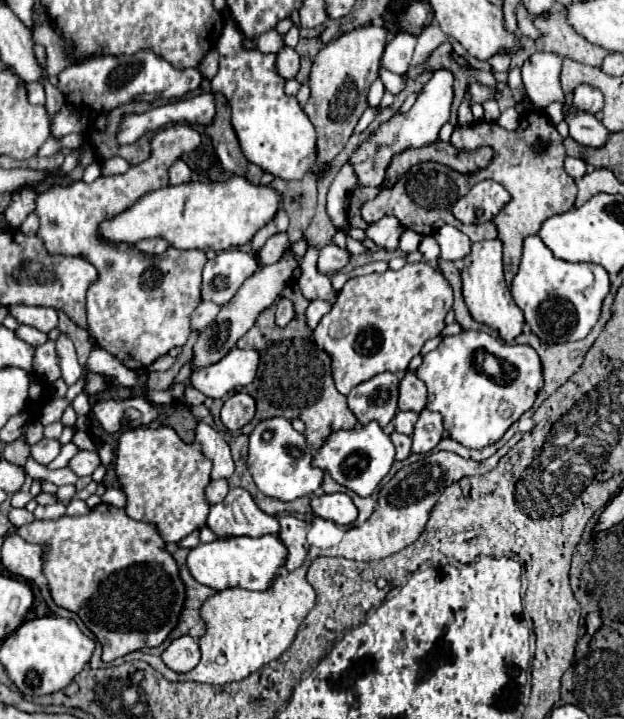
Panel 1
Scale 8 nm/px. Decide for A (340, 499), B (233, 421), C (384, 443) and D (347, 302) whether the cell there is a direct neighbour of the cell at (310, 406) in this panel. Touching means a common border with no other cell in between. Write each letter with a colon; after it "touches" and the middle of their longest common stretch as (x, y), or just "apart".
A: apart
B: touches (253, 398)
C: touches (331, 433)
D: touches (330, 364)

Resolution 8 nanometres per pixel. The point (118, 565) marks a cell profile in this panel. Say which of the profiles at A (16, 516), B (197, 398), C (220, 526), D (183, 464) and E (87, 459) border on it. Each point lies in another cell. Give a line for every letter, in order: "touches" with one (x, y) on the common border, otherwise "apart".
A: touches (25, 523)
B: apart
C: apart
D: touches (147, 523)
E: apart

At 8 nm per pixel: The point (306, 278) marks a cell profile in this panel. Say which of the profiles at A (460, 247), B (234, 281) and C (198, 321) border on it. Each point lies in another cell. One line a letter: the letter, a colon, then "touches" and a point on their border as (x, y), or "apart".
A: apart
B: apart
C: apart

